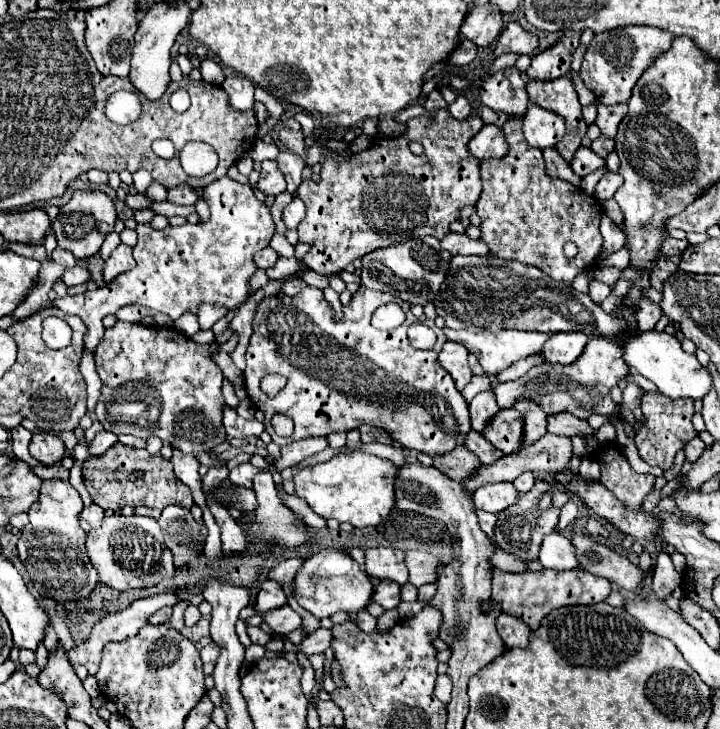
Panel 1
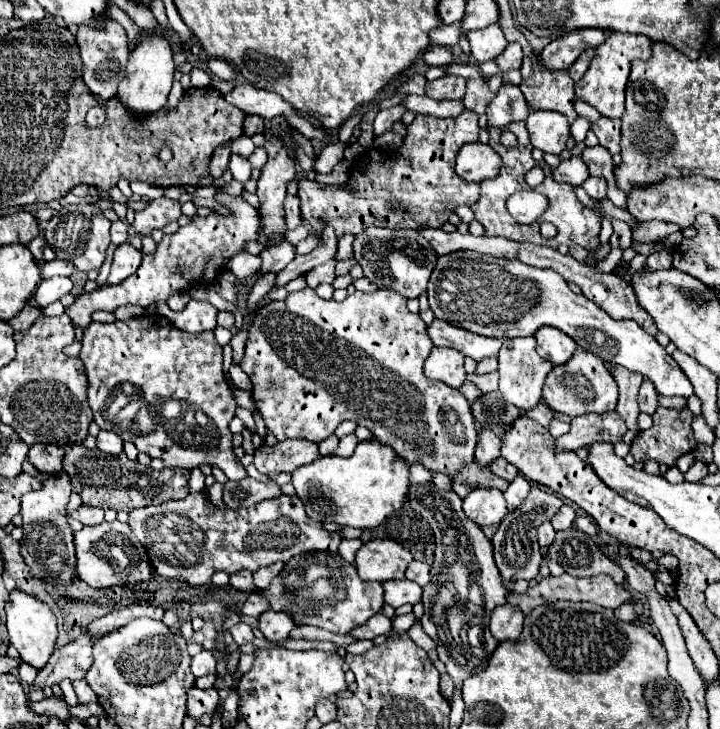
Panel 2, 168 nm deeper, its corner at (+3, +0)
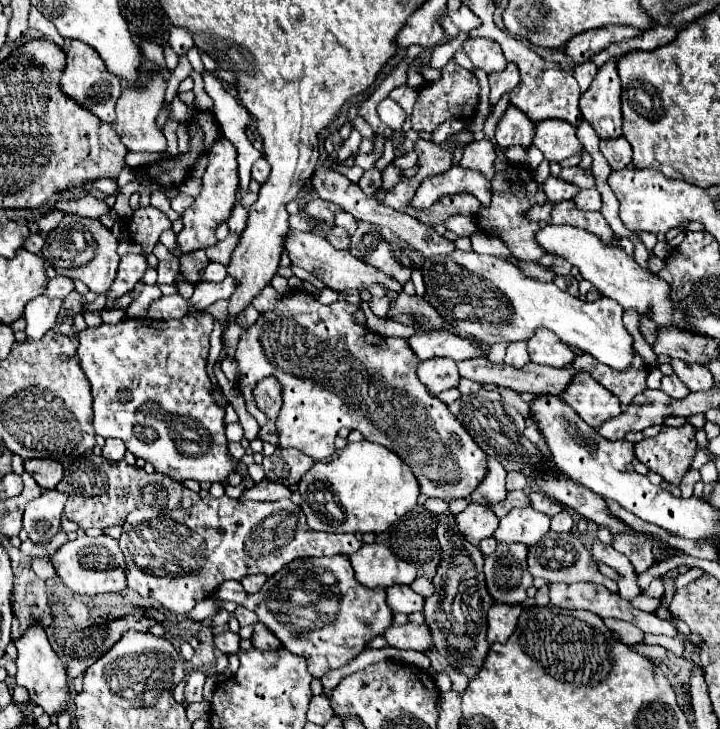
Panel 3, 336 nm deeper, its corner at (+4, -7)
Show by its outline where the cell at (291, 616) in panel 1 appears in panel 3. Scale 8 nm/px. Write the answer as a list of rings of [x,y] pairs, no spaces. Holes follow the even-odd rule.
[[[264,623],[254,625],[252,643],[256,649],[262,649],[262,651],[276,651],[282,647],[280,639],[276,639],[276,635],[272,635],[272,631],[268,631],[268,627],[264,627]]]

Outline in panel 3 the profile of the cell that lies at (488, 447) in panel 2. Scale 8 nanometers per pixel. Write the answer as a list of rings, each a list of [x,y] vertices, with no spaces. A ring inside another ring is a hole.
[[[486,457],[486,477],[480,483],[480,487],[474,489],[472,493],[472,501],[474,503],[496,503],[502,501],[506,497],[506,487],[504,487],[504,479],[506,479],[506,471],[502,467],[502,463],[496,457]]]

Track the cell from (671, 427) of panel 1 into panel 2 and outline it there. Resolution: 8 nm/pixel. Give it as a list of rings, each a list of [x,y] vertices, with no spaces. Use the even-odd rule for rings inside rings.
[[[659,406],[653,414],[653,426],[637,434],[631,442],[631,454],[637,462],[655,460],[665,466],[675,466],[681,454],[693,452],[697,442],[691,430],[693,414],[689,410],[673,410]]]

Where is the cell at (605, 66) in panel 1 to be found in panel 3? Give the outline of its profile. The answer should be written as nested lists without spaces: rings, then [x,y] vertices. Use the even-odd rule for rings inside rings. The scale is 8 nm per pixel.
[[[612,57],[602,67],[598,67],[592,87],[588,87],[588,91],[582,93],[582,97],[580,97],[582,117],[596,129],[600,139],[610,139],[610,137],[622,135],[622,109],[620,109],[622,91],[620,91],[620,77],[618,77],[618,69],[616,69],[618,59],[620,57]]]

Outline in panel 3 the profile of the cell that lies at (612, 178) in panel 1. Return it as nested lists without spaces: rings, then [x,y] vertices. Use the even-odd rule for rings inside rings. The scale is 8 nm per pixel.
[[[582,189],[576,197],[574,197],[576,207],[584,209],[584,211],[600,211],[602,207],[602,197],[598,193],[598,189]]]

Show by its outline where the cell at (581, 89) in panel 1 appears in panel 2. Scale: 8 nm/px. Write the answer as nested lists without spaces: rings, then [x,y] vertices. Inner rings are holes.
[[[577,100],[577,102],[575,102],[575,112],[577,112],[579,118],[587,118],[591,124],[601,116],[593,106],[589,106],[589,104],[583,102],[583,100]]]

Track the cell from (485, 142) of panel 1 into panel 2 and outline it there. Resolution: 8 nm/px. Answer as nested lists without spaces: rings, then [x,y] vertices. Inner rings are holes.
[[[473,142],[465,144],[457,156],[457,174],[465,182],[483,182],[497,176],[501,168],[501,158],[489,144]]]

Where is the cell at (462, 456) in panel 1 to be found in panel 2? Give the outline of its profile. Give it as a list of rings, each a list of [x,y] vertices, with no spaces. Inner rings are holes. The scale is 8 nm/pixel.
[[[471,462],[469,466],[465,466],[451,480],[453,480],[453,490],[459,496],[467,496],[475,488],[499,488],[501,492],[505,492],[509,488],[507,480],[501,480],[489,468],[481,468],[477,462]]]

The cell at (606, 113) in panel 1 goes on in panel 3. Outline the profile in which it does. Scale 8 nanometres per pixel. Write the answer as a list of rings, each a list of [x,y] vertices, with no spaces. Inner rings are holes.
[[[624,137],[600,139],[600,151],[614,171],[628,167],[632,161],[632,147]]]

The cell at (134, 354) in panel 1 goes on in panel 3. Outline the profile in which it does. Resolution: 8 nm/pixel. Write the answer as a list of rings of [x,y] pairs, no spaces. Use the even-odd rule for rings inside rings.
[[[202,313],[202,315],[198,315],[198,319],[186,315],[184,319],[164,321],[164,323],[162,323],[162,321],[156,321],[156,319],[124,319],[124,321],[120,321],[118,325],[106,325],[106,323],[102,323],[102,325],[96,327],[96,329],[84,329],[84,331],[78,333],[78,335],[80,335],[80,345],[78,345],[78,351],[76,351],[76,353],[78,353],[78,359],[80,359],[80,367],[82,367],[84,375],[88,377],[88,381],[90,381],[90,385],[92,385],[92,397],[94,397],[92,409],[94,409],[94,429],[96,429],[96,433],[102,435],[102,437],[116,437],[116,439],[122,439],[124,445],[126,445],[126,449],[128,449],[130,453],[134,453],[136,457],[142,457],[144,461],[150,461],[158,473],[164,473],[164,475],[168,475],[168,477],[174,479],[174,481],[196,479],[196,481],[210,481],[210,483],[228,483],[230,473],[238,471],[238,467],[240,467],[240,465],[238,465],[234,459],[230,459],[230,455],[228,455],[228,447],[226,447],[228,441],[226,441],[226,437],[224,437],[224,427],[226,427],[224,415],[226,415],[226,411],[224,411],[224,407],[220,407],[220,405],[214,401],[214,397],[212,397],[212,381],[210,381],[210,377],[208,377],[208,373],[206,373],[208,349],[210,349],[210,333],[212,333],[212,329],[214,329],[214,317],[212,317],[210,313]],[[162,415],[196,421],[196,427],[200,427],[200,431],[198,431],[198,429],[196,429],[196,431],[174,431],[172,425],[162,425]],[[132,425],[144,425],[144,427],[150,427],[150,429],[152,429],[152,431],[144,431],[144,439],[142,439],[144,443],[138,443],[136,433],[130,431]]]

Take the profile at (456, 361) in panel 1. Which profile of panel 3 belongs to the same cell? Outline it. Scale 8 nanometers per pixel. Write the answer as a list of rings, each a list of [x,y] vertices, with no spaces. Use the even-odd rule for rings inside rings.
[[[436,357],[436,359],[428,359],[428,361],[420,363],[418,379],[428,387],[428,391],[432,395],[438,395],[438,393],[442,393],[446,389],[458,387],[460,375],[458,375],[456,361]]]

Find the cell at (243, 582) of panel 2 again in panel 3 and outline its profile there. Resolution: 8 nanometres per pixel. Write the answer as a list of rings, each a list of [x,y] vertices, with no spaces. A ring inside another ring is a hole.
[[[336,555],[330,557],[330,567],[328,567],[334,575],[336,575],[336,583],[340,589],[340,605],[338,611],[334,615],[330,613],[322,613],[320,607],[278,607],[276,599],[268,599],[268,593],[246,593],[244,587],[238,581],[228,581],[218,589],[218,597],[226,599],[226,601],[234,601],[236,605],[242,605],[250,611],[254,611],[260,619],[260,623],[264,623],[280,641],[282,645],[296,653],[296,655],[304,655],[308,659],[308,667],[312,671],[312,675],[322,677],[326,671],[330,669],[338,669],[342,665],[346,665],[348,661],[352,661],[356,655],[362,653],[364,645],[376,637],[382,635],[384,629],[392,623],[392,611],[388,611],[386,599],[384,599],[384,589],[368,589],[362,583],[358,583],[354,579],[354,571],[348,563],[348,559],[344,555]],[[370,601],[372,601],[372,629],[366,623],[366,611],[370,611]]]

